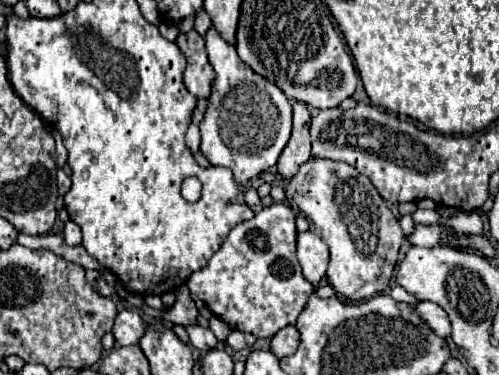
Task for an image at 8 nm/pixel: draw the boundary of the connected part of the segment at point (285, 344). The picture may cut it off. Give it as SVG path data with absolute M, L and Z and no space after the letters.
M288 325L284 329L280 329L274 337L272 337L272 343L270 343L270 351L278 357L278 359L284 359L288 355L294 355L294 351L298 349L298 343L300 343L300 335L298 335L298 329Z

